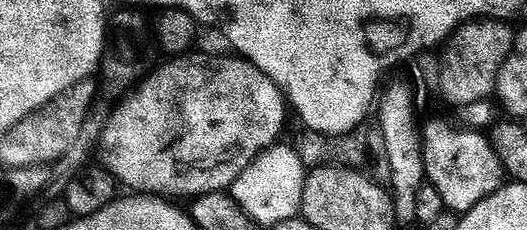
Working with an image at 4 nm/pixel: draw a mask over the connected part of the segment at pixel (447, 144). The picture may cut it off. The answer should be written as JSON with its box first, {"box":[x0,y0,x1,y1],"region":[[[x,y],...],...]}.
{"box":[421,120,504,214],"region":[[[430,120],[421,125],[422,161],[425,179],[440,194],[443,205],[455,214],[468,211],[476,202],[488,198],[504,183],[501,158],[494,145],[473,127],[453,128],[446,120]]]}

